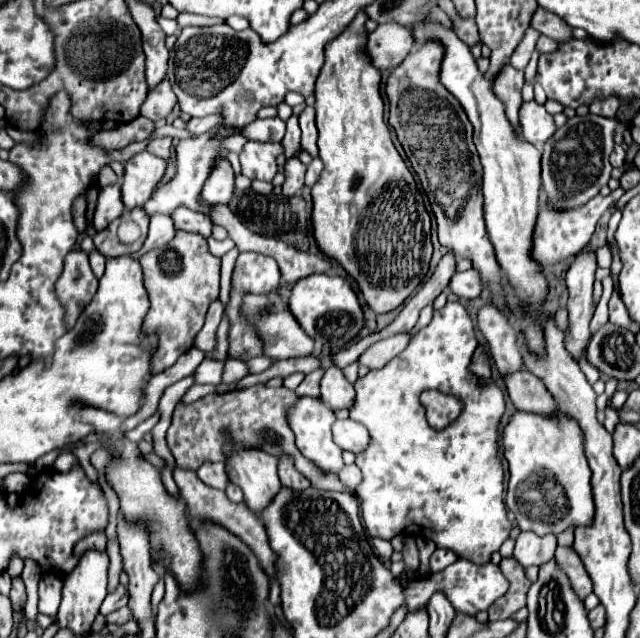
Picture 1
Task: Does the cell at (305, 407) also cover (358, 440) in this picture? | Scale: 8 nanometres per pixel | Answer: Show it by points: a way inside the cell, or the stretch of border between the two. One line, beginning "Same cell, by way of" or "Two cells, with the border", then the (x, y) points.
Two cells, with the border (337, 419), (334, 422), (334, 425), (332, 426), (333, 439), (334, 442), (338, 446), (340, 446), (340, 448), (342, 448), (343, 451)

